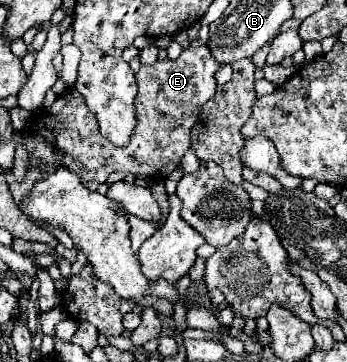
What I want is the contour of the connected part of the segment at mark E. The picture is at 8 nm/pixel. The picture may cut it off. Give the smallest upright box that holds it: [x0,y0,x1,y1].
[31,40,221,190]

